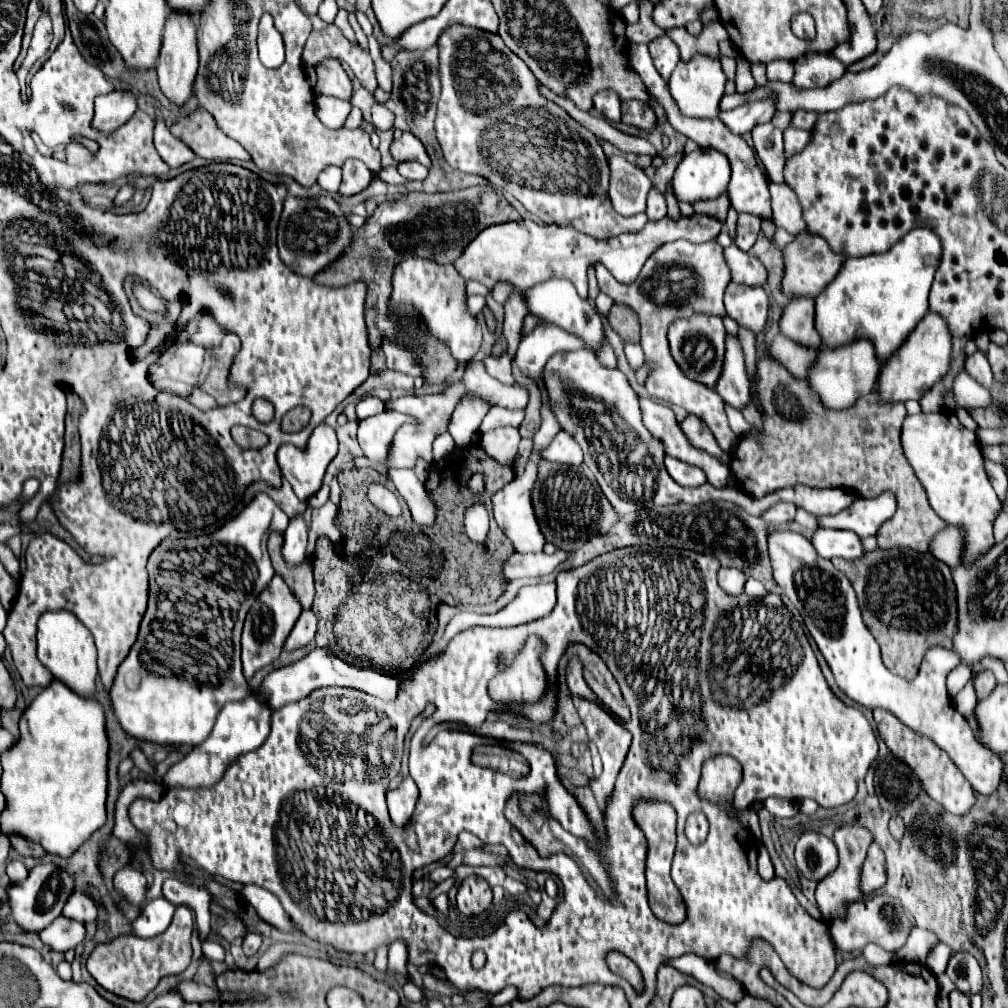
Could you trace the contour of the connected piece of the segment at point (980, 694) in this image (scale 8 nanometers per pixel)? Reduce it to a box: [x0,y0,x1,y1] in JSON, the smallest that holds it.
[974,669,996,701]

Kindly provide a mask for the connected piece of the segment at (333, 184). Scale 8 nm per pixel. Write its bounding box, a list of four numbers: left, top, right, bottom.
[318,167,342,193]

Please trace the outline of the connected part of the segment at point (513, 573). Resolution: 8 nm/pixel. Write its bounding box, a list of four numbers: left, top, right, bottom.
[502,549,568,581]

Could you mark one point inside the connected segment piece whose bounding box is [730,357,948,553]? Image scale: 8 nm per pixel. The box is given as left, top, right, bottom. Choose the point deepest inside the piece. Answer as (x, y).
(858, 449)

